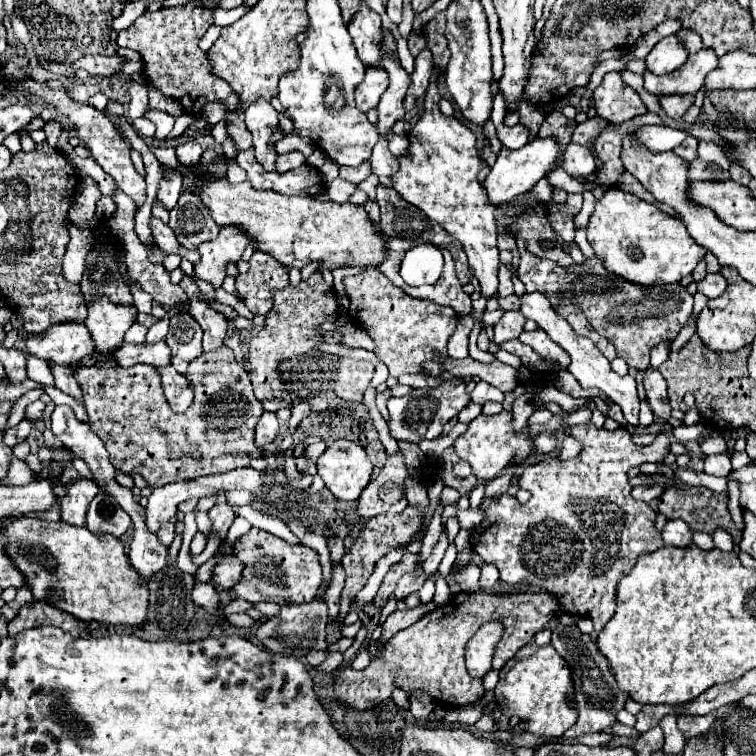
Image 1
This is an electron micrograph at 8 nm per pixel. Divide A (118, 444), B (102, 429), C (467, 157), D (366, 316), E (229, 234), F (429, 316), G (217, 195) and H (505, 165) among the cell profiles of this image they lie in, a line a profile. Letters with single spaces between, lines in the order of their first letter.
A B
C
D F
E
G
H

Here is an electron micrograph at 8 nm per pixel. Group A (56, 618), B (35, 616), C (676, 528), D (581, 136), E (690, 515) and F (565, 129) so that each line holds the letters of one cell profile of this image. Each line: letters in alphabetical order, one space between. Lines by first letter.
A B
C
D
E
F

